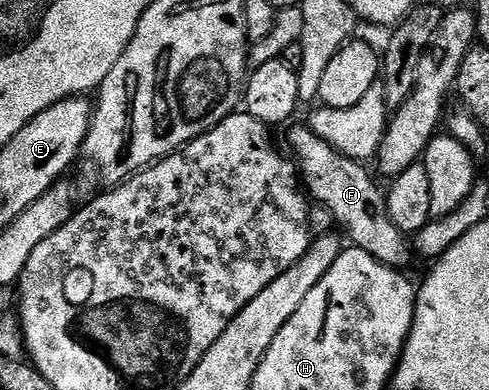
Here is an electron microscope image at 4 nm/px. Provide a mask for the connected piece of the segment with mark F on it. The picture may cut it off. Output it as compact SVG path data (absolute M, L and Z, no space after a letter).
M308 126L288 128L289 147L292 158L299 168L299 179L314 204L327 208L333 214L334 224L345 226L348 242L354 247L371 253L383 265L394 269L405 269L411 256L411 243L397 228L387 213L386 192L377 188L369 176L364 162L348 159L329 143L320 139Z

